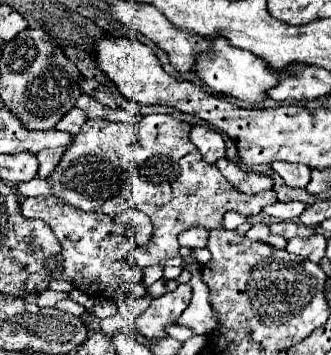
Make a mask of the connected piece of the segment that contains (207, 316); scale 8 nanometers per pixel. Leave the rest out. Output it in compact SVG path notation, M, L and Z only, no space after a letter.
M182 264L182 268L192 274L190 286L192 286L194 294L192 294L190 306L176 320L176 324L190 328L194 334L206 334L208 336L216 324L214 324L212 306L208 302L208 290L206 290L206 284L202 282L202 268L198 264Z

